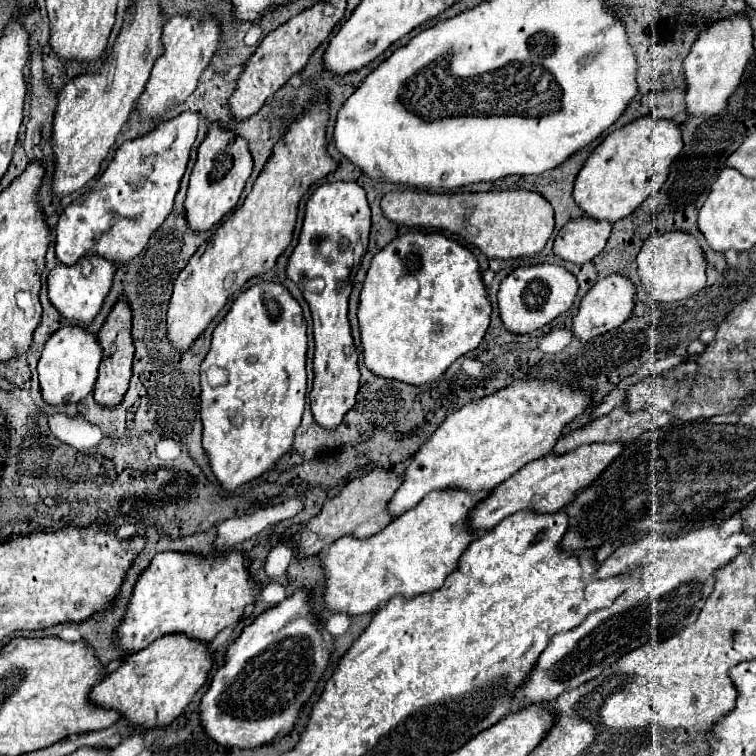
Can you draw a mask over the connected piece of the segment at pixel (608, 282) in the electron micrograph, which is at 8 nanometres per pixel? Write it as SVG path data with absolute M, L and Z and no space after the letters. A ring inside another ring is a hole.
M610 274L602 280L598 280L580 302L580 308L578 308L578 314L574 316L574 326L572 326L574 336L580 340L590 340L594 336L600 336L604 332L610 332L610 330L618 328L620 324L624 324L632 314L634 294L636 294L636 286L632 284L630 278L626 278L622 274Z

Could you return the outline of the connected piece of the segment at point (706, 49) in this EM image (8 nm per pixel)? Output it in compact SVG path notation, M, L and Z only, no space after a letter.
M746 14L726 16L718 24L710 24L710 28L706 28L698 36L690 54L684 60L684 72L688 80L686 106L690 114L714 116L726 108L730 94L740 84L744 66L754 52L752 40L754 40L754 34L750 28L750 18Z

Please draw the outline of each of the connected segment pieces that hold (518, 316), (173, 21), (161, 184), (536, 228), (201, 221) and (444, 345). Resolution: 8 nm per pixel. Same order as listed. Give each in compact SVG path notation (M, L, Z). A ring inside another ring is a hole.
M534 264L534 266L520 266L514 272L510 272L498 290L498 306L504 326L514 334L528 334L544 324L552 322L556 316L564 314L578 292L578 282L574 274L570 274L566 268L558 264Z
M178 14L166 22L164 36L162 36L164 54L154 62L146 90L138 100L138 108L144 120L162 116L168 108L174 108L176 104L184 102L196 90L200 74L208 68L208 64L212 62L212 56L218 50L220 36L222 36L222 30L220 30L220 20L216 16L196 18L196 16Z
M182 112L176 118L160 122L148 134L124 142L96 180L92 192L84 200L72 202L60 216L56 224L58 260L72 266L82 252L100 254L112 262L128 262L138 256L152 232L160 228L172 210L196 132L198 116Z
M392 190L382 198L382 212L388 220L426 230L448 230L480 248L488 258L532 256L544 248L554 230L554 210L538 192L502 190L502 192L458 192L430 194L422 190Z
M218 122L210 124L206 138L198 146L198 158L190 174L186 194L186 218L192 230L210 230L216 226L238 202L244 184L252 172L252 156L244 138L234 136Z
M418 230L402 234L372 258L360 292L358 320L364 346L364 362L374 374L384 378L400 380L406 384L434 382L454 360L466 352L472 352L482 342L490 324L490 314L492 304L480 276L478 260L466 246L446 238L440 232ZM436 322L442 324L442 332L434 330Z

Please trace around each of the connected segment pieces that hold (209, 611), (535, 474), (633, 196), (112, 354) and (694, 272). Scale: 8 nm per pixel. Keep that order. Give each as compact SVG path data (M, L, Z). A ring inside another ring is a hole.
M160 552L136 582L126 618L116 630L116 642L122 654L130 656L174 632L184 632L194 640L212 640L226 626L236 626L258 594L260 582L252 580L242 552L206 558L192 552Z
M586 444L562 456L546 454L544 458L538 458L526 464L524 468L520 468L506 482L498 484L498 488L494 488L490 496L472 510L470 524L478 532L486 532L494 528L498 522L502 522L504 518L508 518L510 514L520 510L558 512L566 504L572 504L576 494L588 488L596 480L598 472L602 472L602 468L608 468L622 454L622 450L624 450L624 444Z
M644 116L620 130L614 130L590 154L574 182L574 200L586 216L606 222L616 222L632 214L652 192L668 178L670 166L680 154L682 130L668 118Z
M118 300L104 320L100 332L100 346L104 350L104 358L100 362L100 374L94 386L94 398L102 406L118 406L122 402L124 392L128 390L130 376L132 376L132 360L134 360L134 342L132 342L132 316L130 316L130 304L126 300Z
M670 230L664 234L652 234L642 246L638 258L638 272L644 280L644 288L658 302L676 302L692 296L706 286L706 258L698 240L684 230Z

